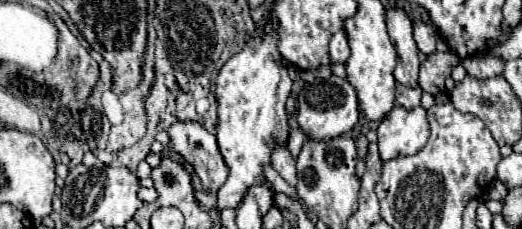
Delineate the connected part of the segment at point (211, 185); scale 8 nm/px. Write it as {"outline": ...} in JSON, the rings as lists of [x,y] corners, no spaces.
{"outline":[[[185,121],[181,123],[181,127],[187,135],[187,153],[183,155],[183,159],[193,165],[203,183],[203,189],[209,193],[217,193],[217,189],[227,179],[227,167],[217,149],[215,135],[211,135],[197,121]]]}

